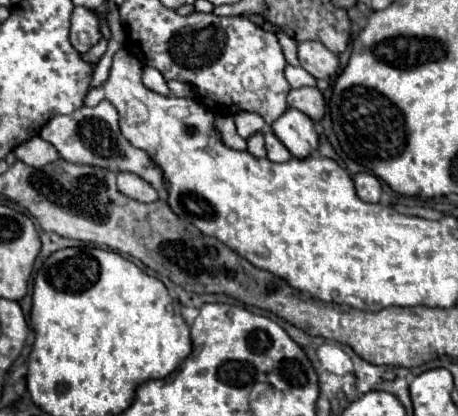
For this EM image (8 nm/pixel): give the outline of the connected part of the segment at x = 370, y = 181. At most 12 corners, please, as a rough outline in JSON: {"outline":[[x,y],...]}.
{"outline":[[370,172],[354,176],[356,194],[364,202],[378,202],[382,186]]}

